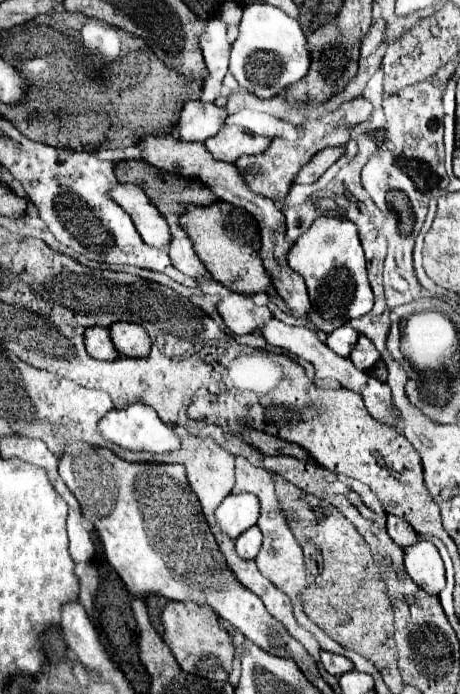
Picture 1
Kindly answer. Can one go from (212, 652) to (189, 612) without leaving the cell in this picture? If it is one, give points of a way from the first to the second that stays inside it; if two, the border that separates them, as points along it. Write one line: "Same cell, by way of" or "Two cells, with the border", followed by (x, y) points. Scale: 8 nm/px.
Same cell, by way of (203, 630)

